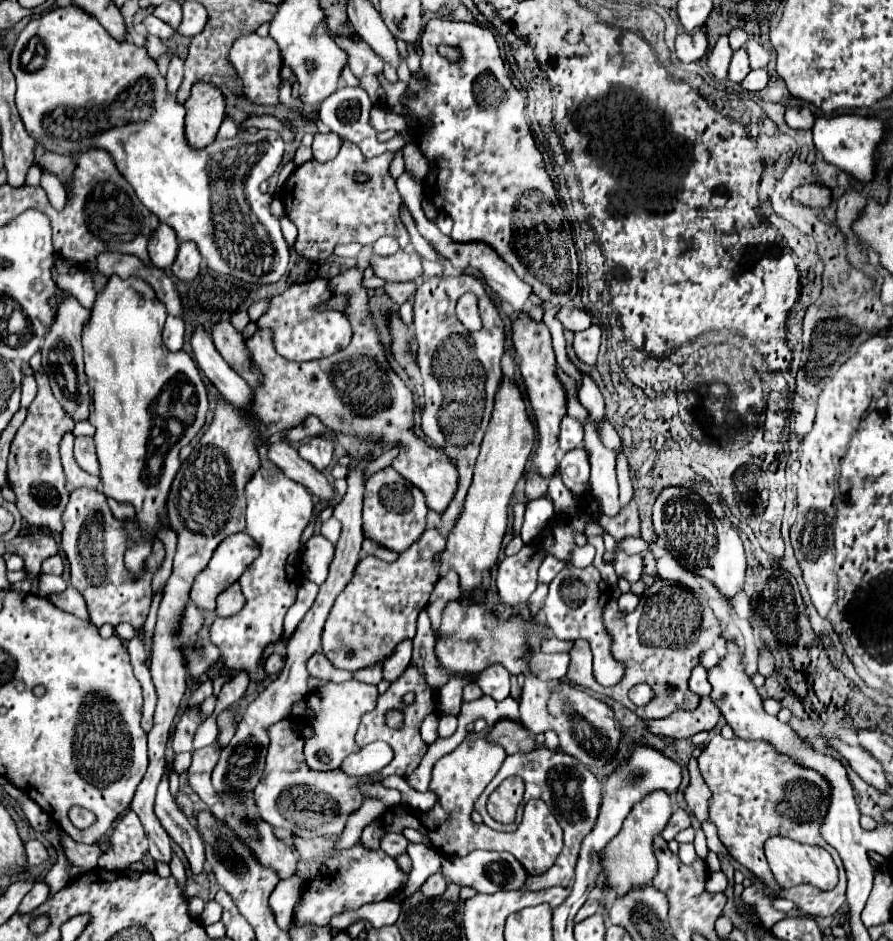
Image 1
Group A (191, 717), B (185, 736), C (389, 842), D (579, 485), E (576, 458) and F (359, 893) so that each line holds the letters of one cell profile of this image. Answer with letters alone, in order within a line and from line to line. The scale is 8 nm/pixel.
A B
C
D E
F

